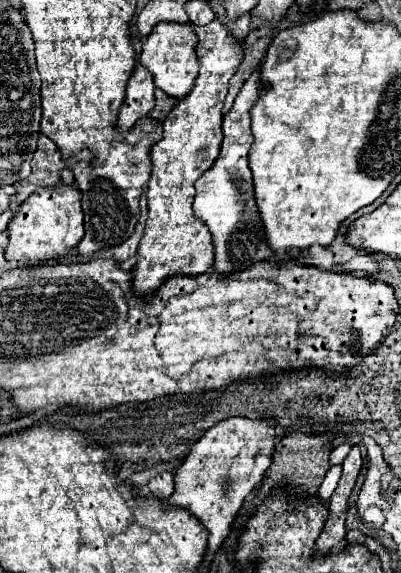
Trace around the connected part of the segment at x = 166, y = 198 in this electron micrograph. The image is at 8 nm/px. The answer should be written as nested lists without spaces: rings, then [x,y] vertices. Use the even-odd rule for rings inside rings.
[[[218,20],[206,26],[190,26],[198,36],[196,54],[200,58],[200,70],[192,92],[180,100],[162,122],[162,140],[150,150],[152,172],[146,188],[150,212],[136,252],[138,262],[132,270],[132,288],[140,298],[156,296],[158,288],[176,274],[198,276],[212,266],[212,236],[192,212],[194,182],[218,156],[222,144],[222,104],[228,82],[240,64],[242,46]]]

